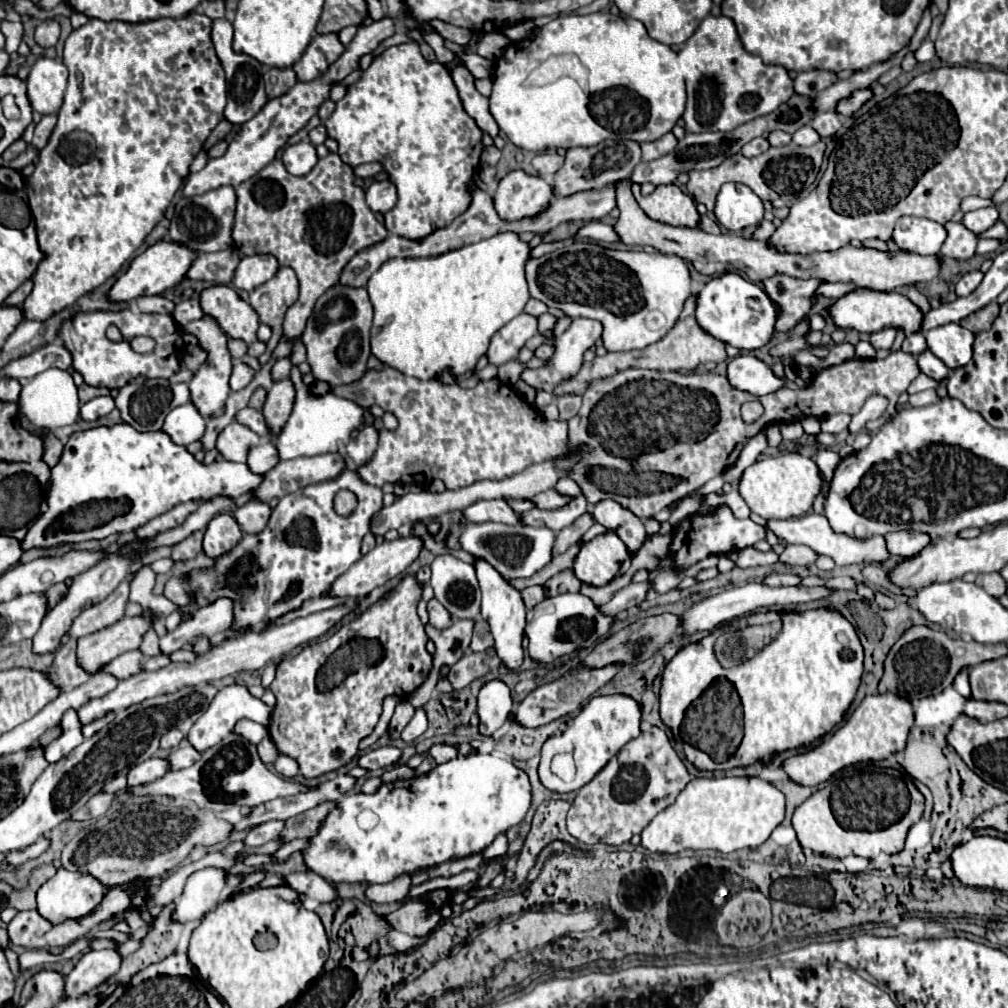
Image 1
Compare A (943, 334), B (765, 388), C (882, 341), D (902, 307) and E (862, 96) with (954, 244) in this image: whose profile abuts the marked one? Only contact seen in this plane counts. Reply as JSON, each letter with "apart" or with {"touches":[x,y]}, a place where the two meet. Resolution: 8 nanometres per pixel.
{"A":"apart","B":"apart","C":"apart","D":"apart","E":"apart"}

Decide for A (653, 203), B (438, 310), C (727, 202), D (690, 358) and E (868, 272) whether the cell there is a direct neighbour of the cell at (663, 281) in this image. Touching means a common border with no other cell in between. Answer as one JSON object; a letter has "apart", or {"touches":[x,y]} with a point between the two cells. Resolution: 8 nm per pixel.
{"A":"apart","B":{"touches":[525,276]},"C":"apart","D":{"touches":[653,342]},"E":{"touches":[672,254]}}

